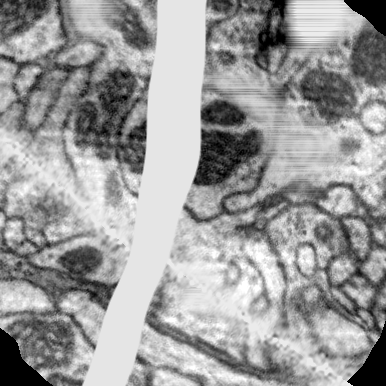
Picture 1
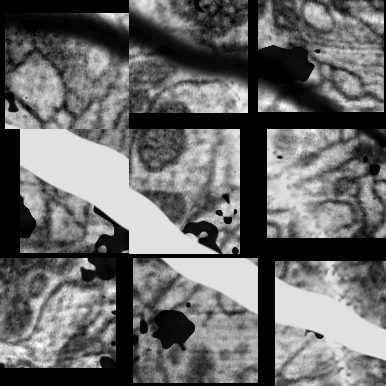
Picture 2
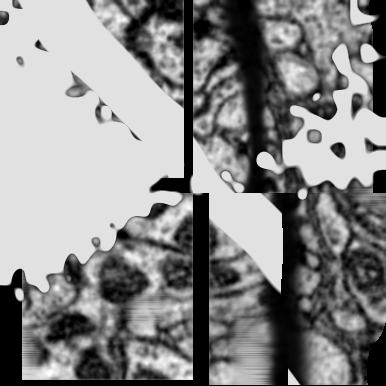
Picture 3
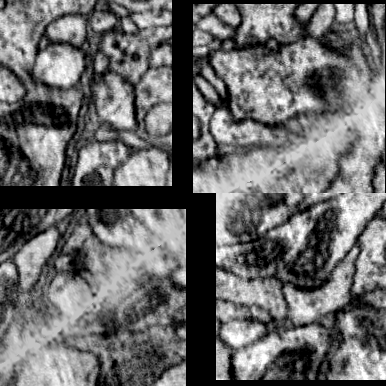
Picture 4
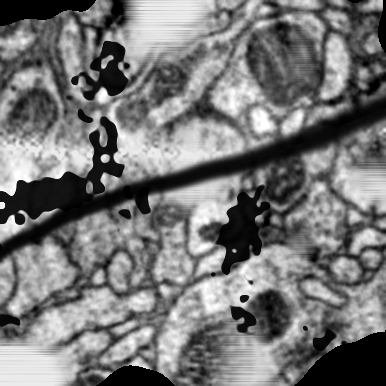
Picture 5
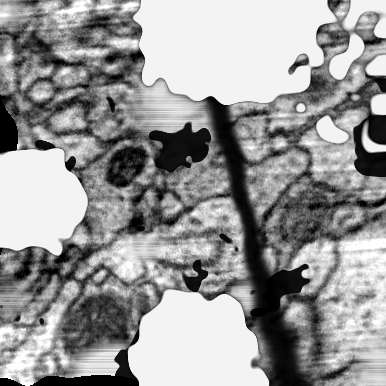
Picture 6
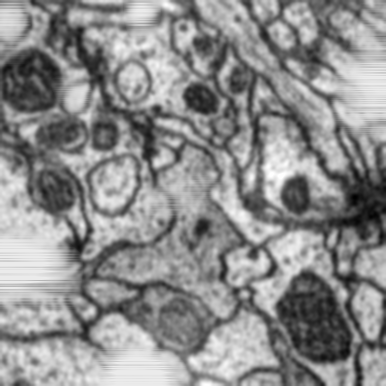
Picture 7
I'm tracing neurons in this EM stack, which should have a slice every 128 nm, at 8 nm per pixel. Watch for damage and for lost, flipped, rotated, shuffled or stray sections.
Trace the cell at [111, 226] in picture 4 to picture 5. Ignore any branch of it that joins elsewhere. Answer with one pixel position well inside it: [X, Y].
[217, 215]

